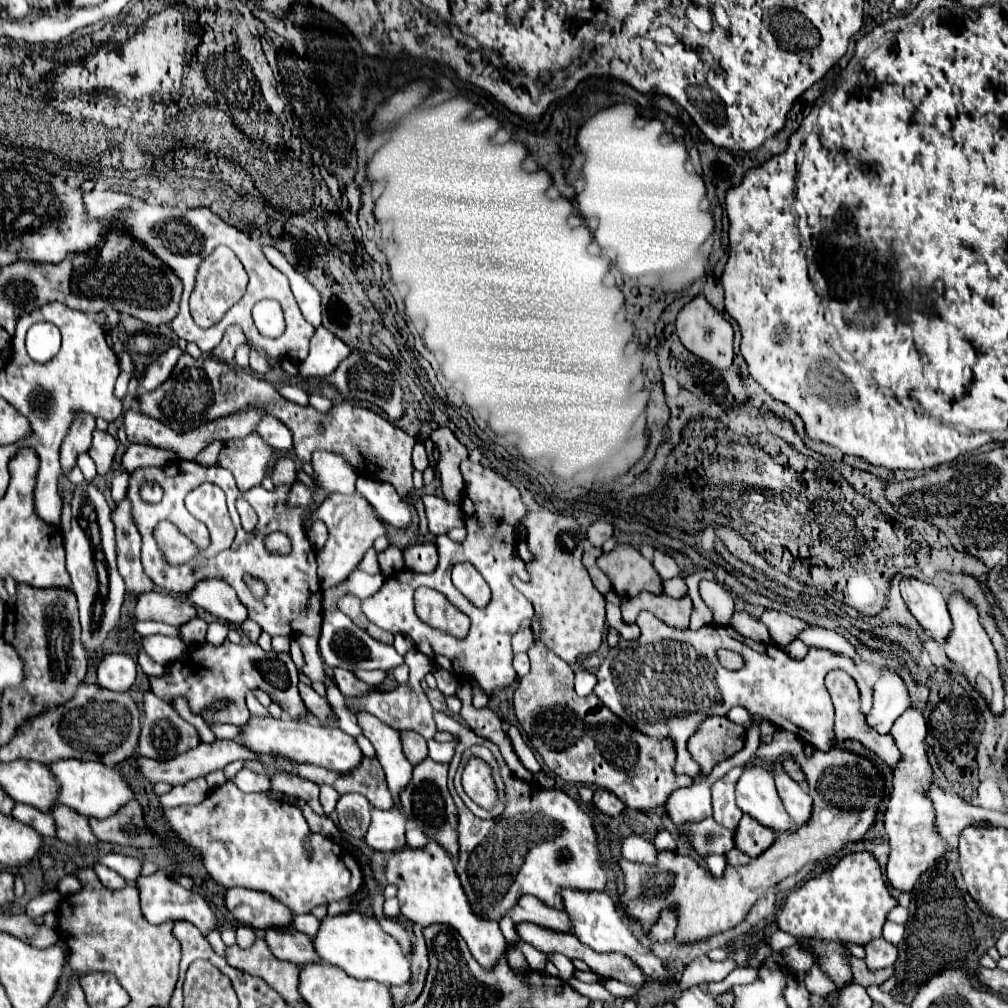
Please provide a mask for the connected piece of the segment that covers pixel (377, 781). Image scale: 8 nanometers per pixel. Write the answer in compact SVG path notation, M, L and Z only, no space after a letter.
M261 757L257 759L269 769L287 769L293 771L305 779L311 779L315 783L327 783L335 787L339 795L343 793L361 793L367 797L367 801L377 809L391 809L393 799L385 783L383 769L375 757L363 757L361 763L349 771L349 773L335 773L325 769L307 769L305 765L293 765L279 757Z

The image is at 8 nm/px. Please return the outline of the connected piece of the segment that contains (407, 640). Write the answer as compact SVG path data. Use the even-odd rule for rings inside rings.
M395 634L393 647L400 655L405 655L407 651L415 646L414 641L408 635Z

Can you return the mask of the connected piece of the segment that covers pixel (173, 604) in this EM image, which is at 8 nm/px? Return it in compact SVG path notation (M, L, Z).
M143 593L135 607L135 617L139 621L161 621L175 627L181 627L183 623L197 617L197 609L187 601L171 595L161 593Z

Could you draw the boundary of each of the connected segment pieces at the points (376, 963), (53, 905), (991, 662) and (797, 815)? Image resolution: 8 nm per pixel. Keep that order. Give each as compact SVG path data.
M359 911L329 915L321 919L319 931L313 937L313 947L317 955L331 965L341 967L345 973L357 979L373 979L385 985L405 985L409 981L409 961L401 953L399 943L381 929L379 921L367 917Z
M51 891L51 893L39 895L39 897L35 897L35 899L27 905L27 913L35 919L35 917L45 915L47 911L57 911L61 899L63 899L63 895L61 895L59 891Z
M953 591L947 601L947 607L949 607L949 615L953 621L953 629L951 629L949 637L943 641L943 649L945 649L947 657L955 665L961 665L969 683L987 699L989 707L995 713L1001 713L1005 709L1005 705L1003 705L1005 693L1003 693L1003 681L999 677L999 661L997 661L997 653L993 649L993 643L991 643L985 627L979 621L977 605L971 599L967 599L961 591Z
M787 773L775 775L775 787L777 787L777 793L779 793L789 817L797 825L807 823L807 819L811 815L811 797L791 777L787 777Z

